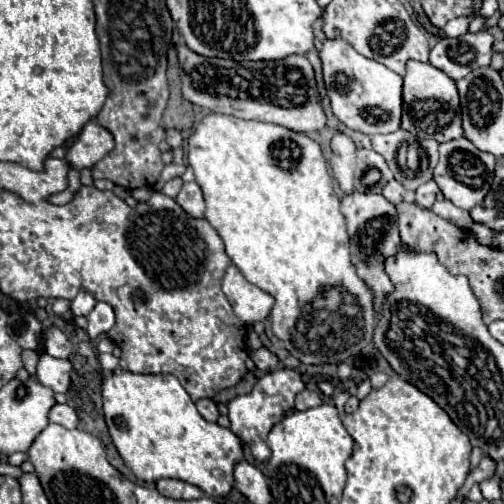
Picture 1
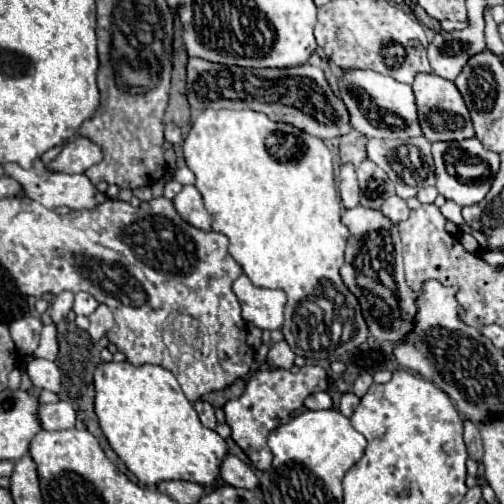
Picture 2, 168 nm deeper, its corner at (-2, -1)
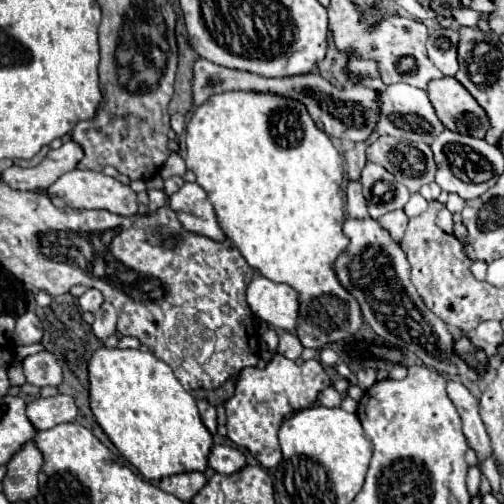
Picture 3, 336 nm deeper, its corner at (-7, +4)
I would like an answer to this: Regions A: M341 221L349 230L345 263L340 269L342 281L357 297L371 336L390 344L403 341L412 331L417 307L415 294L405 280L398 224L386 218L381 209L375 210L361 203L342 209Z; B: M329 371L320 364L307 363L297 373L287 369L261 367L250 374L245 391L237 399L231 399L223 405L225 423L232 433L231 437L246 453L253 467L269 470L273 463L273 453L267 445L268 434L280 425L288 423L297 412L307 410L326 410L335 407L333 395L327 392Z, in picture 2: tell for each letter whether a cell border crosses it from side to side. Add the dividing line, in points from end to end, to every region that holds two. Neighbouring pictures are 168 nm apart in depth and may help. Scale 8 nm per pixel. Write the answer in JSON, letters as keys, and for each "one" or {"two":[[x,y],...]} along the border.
{"A":"one","B":{"two":[[326,392],[319,390],[310,394],[303,401],[304,408]]}}

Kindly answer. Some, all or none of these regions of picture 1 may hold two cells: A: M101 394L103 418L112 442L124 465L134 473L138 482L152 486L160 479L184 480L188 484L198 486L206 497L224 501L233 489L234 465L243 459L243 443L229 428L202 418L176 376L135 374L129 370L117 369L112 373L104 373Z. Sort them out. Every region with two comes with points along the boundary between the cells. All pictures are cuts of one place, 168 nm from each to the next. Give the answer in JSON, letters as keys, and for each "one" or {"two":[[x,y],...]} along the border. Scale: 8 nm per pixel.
{"A":"one"}

